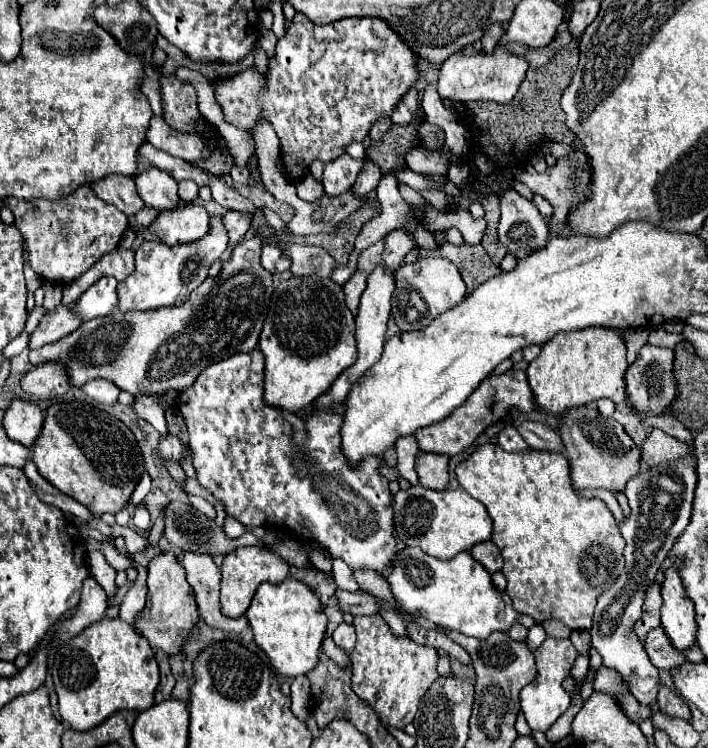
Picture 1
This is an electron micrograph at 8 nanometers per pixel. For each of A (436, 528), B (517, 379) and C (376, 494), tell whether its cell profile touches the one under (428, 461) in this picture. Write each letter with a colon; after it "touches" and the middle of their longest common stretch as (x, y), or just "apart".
A: touches (432, 489)
B: touches (435, 453)
C: apart

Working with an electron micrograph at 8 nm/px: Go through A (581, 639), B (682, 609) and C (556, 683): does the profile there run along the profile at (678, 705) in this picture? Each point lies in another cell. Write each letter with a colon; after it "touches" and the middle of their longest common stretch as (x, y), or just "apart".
A: apart
B: apart
C: apart

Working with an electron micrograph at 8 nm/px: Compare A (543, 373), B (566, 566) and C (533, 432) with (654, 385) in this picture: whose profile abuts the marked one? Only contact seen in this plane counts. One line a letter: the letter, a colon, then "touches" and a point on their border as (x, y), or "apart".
A: touches (626, 386)
B: apart
C: apart

